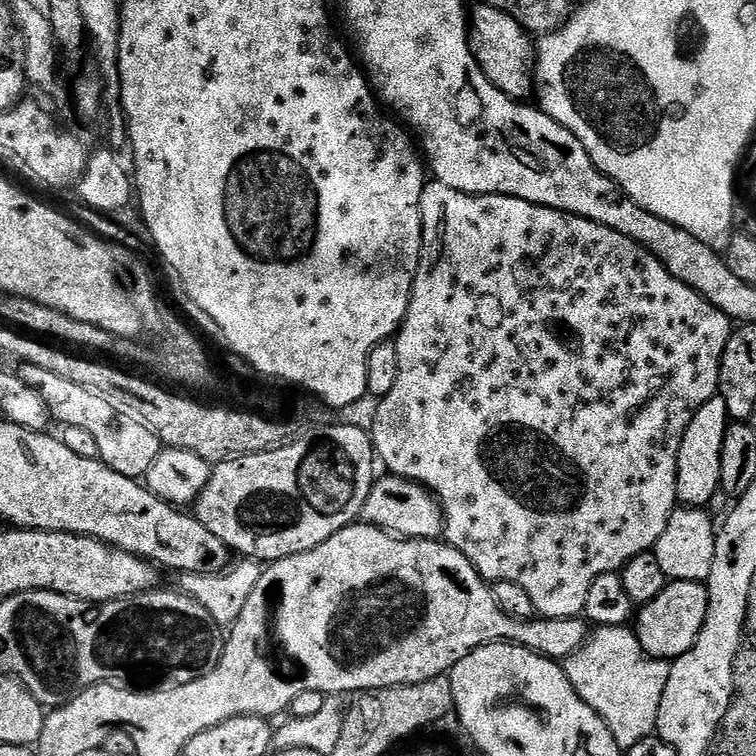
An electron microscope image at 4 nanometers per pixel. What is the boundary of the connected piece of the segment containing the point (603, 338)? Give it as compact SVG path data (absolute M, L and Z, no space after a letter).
M433 179L425 183L422 190L422 222L424 223L424 249L420 252L420 265L416 271L416 280L412 283L412 297L410 306L403 324L394 339L398 350L398 378L394 382L394 390L390 394L379 397L376 408L376 417L370 423L372 447L381 465L384 464L389 473L413 480L428 489L440 501L444 511L443 539L451 548L456 548L478 570L478 574L489 582L501 580L502 582L515 582L522 586L534 602L537 613L543 618L574 618L583 613L586 606L586 597L590 594L590 586L598 574L619 572L630 562L630 558L638 558L638 554L651 552L655 549L658 538L662 538L662 530L666 530L666 522L670 522L672 513L678 507L676 487L678 486L678 450L682 446L682 434L686 434L686 426L690 426L690 418L710 402L710 398L718 395L720 390L720 363L722 354L726 350L726 342L733 334L733 321L722 310L718 310L709 300L702 298L686 282L678 282L650 250L646 250L638 242L626 238L626 234L618 234L618 230L610 230L610 226L602 226L598 222L590 222L581 216L569 212L559 212L546 206L538 206L534 202L526 202L522 198L513 196L475 196L466 194L462 190L454 190L446 186L441 180Z

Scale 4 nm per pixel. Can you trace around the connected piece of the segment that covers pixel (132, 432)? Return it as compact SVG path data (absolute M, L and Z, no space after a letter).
M21 363L19 367L18 375L22 382L42 394L42 402L46 402L51 417L85 432L96 443L96 448L100 451L97 452L99 459L123 476L147 477L162 445L155 430L140 416L135 403L112 394L95 392L86 386L78 386L78 382L70 382L59 374L50 374L50 370L42 370L42 366Z

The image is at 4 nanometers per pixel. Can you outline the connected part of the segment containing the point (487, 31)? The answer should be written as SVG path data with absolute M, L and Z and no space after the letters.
M480 2L477 8L475 5L468 17L468 45L480 64L482 74L486 74L486 78L490 78L490 82L498 86L502 94L521 102L533 95L536 66L534 40L519 22L510 18L510 14L486 2Z

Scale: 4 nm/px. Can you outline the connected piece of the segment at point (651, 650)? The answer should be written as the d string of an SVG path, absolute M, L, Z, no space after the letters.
M673 580L664 587L662 594L658 594L658 598L654 598L654 602L643 605L635 613L634 631L642 650L646 650L648 656L671 662L696 645L707 613L707 583Z

